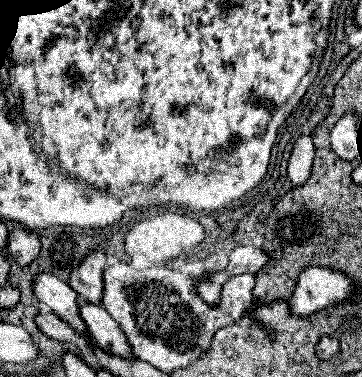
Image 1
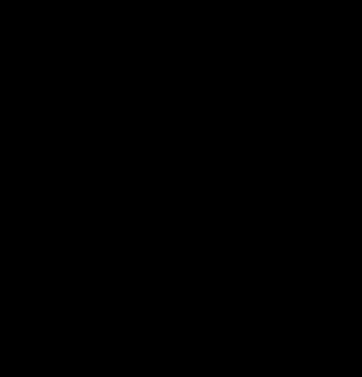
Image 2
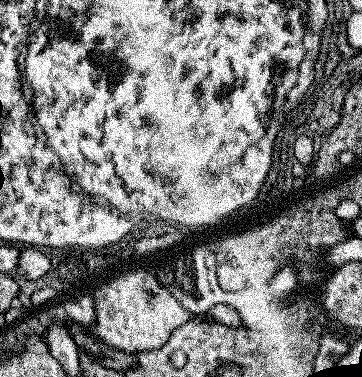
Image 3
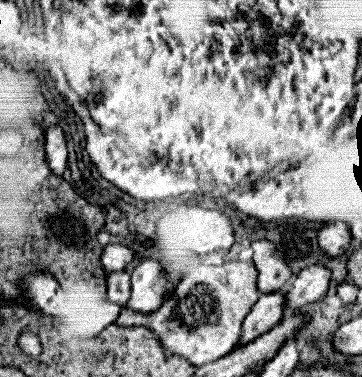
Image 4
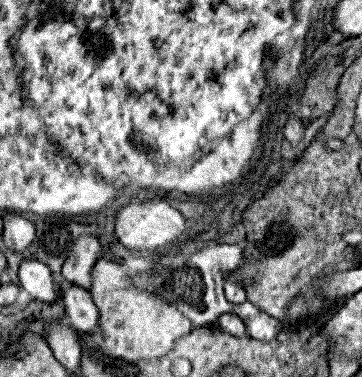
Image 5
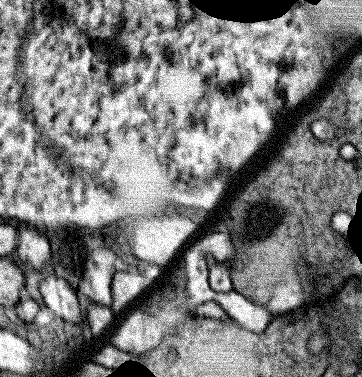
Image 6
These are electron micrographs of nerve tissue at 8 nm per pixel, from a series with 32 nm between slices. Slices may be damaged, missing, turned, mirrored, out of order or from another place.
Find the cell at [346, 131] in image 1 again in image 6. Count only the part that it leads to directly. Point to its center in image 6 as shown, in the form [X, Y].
[323, 130]

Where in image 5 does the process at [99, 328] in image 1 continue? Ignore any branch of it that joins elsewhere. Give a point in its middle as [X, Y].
[77, 305]

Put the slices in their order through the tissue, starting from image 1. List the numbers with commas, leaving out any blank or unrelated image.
1, 4, 6, 3, 5

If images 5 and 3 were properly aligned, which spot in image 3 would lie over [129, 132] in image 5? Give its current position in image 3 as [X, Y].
[145, 164]

